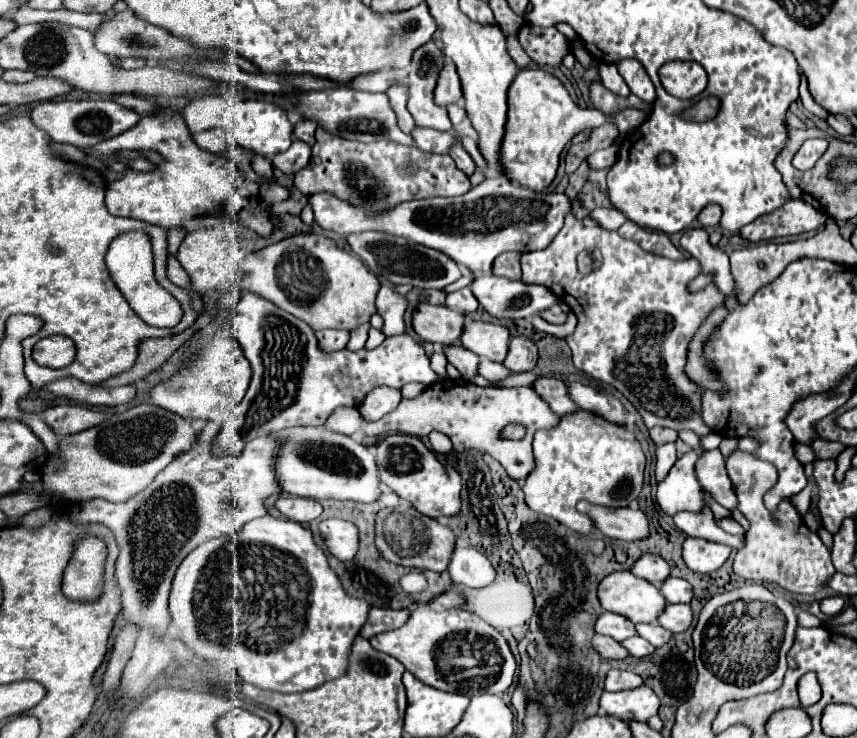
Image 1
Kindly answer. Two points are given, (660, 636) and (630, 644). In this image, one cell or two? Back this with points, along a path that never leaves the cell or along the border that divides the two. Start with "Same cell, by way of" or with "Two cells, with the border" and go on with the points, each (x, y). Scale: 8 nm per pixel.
Two cells, with the border (638, 636), (643, 637), (644, 639), (646, 639), (646, 641), (649, 641), (654, 647), (657, 648)

